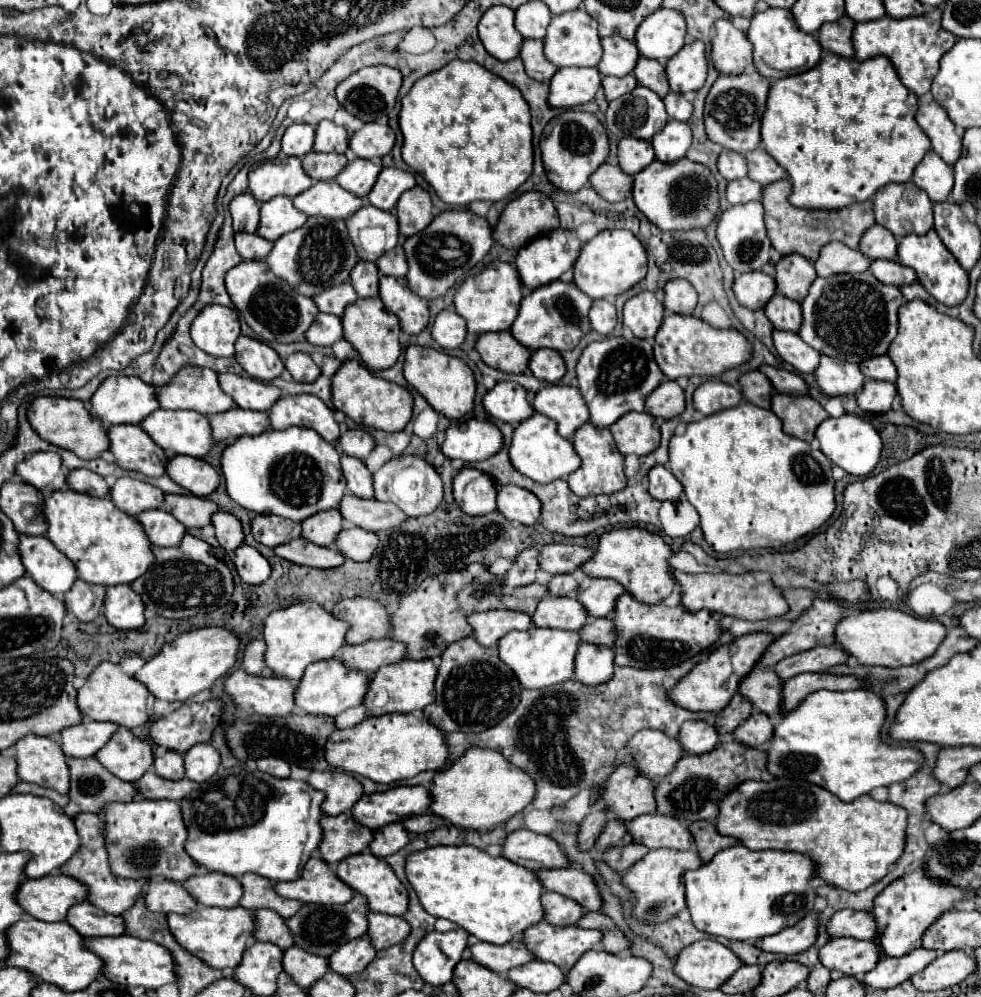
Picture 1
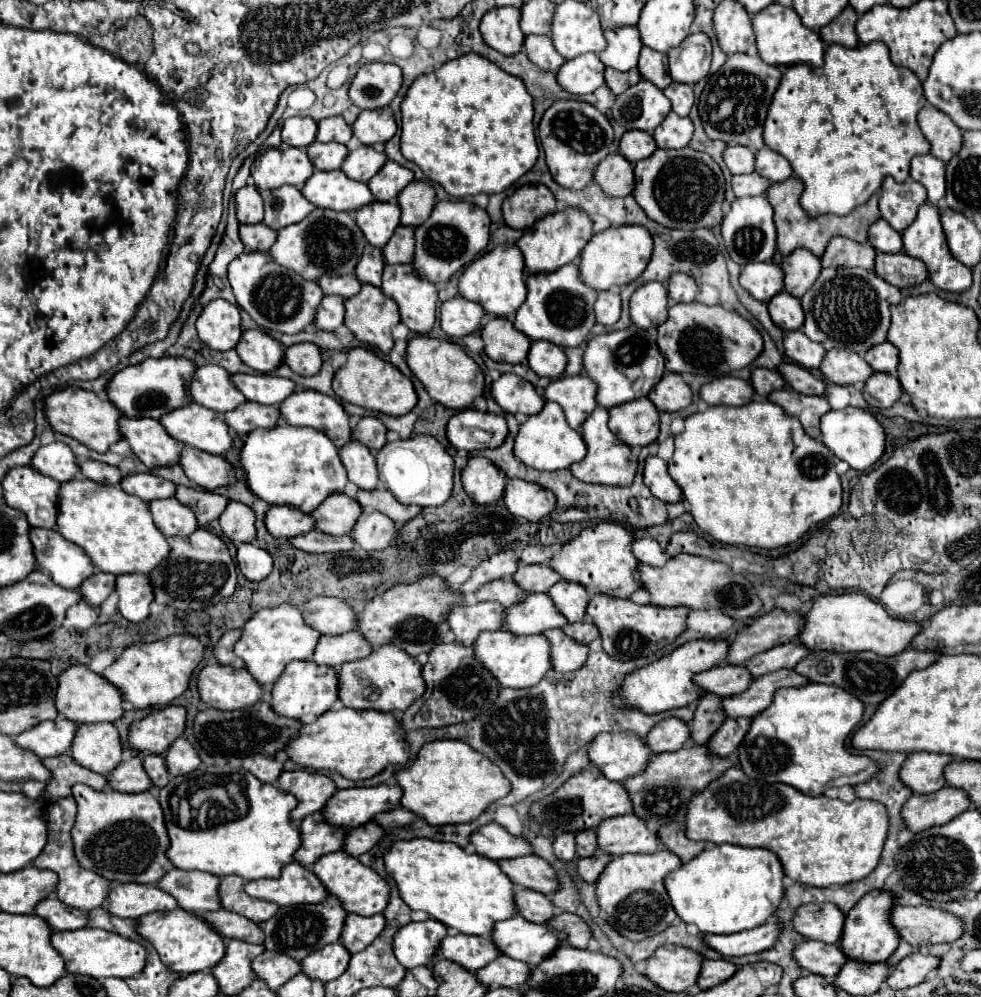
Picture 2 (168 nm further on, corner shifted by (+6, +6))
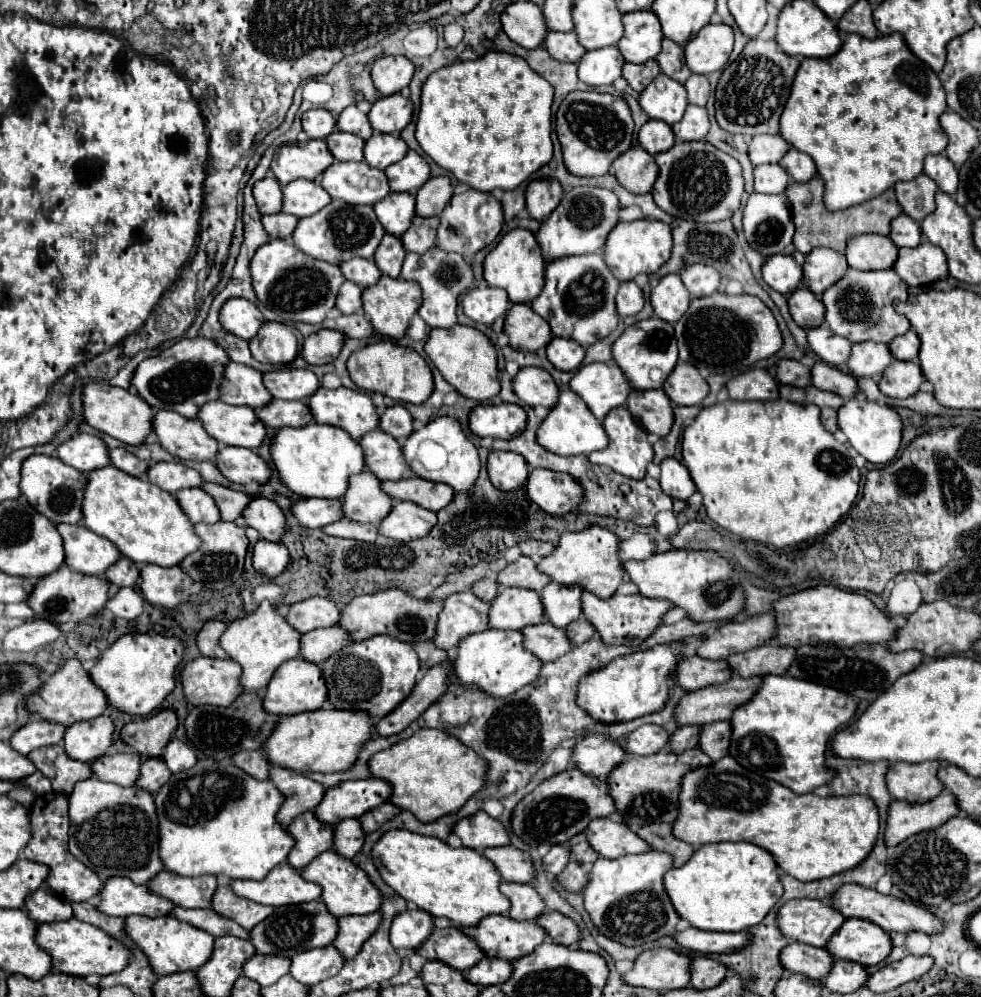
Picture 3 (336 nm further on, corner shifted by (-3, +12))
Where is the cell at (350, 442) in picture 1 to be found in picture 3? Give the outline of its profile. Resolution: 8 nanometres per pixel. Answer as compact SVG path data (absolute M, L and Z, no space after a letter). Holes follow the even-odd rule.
M402 404L386 408L386 412L380 416L380 430L392 434L398 440L404 440L414 432L412 424L414 424L414 418Z

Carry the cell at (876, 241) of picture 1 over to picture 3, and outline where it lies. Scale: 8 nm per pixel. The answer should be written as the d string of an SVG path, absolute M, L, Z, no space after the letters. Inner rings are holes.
M900 214L894 222L892 222L892 232L890 232L890 238L892 242L902 248L902 246L908 246L908 248L914 248L922 242L922 228L918 222L914 222L910 216L906 214Z

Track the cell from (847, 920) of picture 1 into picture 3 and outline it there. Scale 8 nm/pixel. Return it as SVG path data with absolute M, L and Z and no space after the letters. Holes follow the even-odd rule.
M790 900L778 910L778 930L788 938L810 946L826 946L844 918L820 900Z

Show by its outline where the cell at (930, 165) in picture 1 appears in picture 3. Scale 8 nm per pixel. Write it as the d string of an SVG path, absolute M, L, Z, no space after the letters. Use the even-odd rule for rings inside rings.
M932 154L924 160L924 172L938 184L946 194L954 194L958 186L958 170L946 154Z

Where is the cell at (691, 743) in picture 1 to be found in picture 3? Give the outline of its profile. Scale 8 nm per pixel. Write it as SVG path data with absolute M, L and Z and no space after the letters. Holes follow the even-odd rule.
M644 724L638 730L630 732L626 736L624 744L620 744L620 746L626 754L650 756L650 754L656 754L662 748L666 748L668 738L670 738L670 734L664 728L660 728L656 724Z

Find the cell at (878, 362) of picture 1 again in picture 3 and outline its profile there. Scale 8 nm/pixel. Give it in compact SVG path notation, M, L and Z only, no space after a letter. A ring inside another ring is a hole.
M908 330L906 334L894 338L890 342L890 352L896 360L912 360L918 362L918 350L920 350L920 338L914 330Z

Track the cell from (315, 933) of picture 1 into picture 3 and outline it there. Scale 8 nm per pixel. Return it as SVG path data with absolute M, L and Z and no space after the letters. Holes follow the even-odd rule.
M314 900L274 908L274 912L266 920L262 920L250 930L250 942L256 954L274 954L282 958L292 958L296 952L328 946L336 938L336 934L338 934L338 920L326 910L326 906L320 900Z

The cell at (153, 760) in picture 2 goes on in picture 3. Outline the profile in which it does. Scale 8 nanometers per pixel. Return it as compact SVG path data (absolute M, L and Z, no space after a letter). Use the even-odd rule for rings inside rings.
M148 758L140 766L140 778L136 780L136 786L142 790L150 790L150 794L156 794L168 778L170 770L162 762L162 758Z

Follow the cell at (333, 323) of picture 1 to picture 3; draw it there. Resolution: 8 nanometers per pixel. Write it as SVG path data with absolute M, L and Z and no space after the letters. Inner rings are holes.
M346 280L340 288L340 294L336 298L336 306L344 312L344 314L354 314L362 308L362 288L356 282Z

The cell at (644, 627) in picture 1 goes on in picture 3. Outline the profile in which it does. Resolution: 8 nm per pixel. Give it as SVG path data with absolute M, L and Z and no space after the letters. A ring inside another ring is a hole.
M582 592L582 612L584 612L586 620L600 634L600 640L606 644L640 644L644 638L648 638L660 626L660 618L670 608L672 608L672 604L666 600L652 600L652 598L644 598L640 594L632 594L632 596L614 594L608 600L602 600L594 594Z

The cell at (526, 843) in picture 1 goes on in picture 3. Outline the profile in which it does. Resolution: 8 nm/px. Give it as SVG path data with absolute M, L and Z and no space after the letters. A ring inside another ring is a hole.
M476 812L470 818L460 818L452 826L452 834L456 834L462 840L462 846L478 852L484 848L510 844L510 838L504 826L484 812Z

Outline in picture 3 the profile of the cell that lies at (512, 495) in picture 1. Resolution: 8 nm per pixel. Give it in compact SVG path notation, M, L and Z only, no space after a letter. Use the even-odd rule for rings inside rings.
M532 470L526 488L532 502L552 516L568 514L584 502L582 484L574 476L558 474L554 470Z

